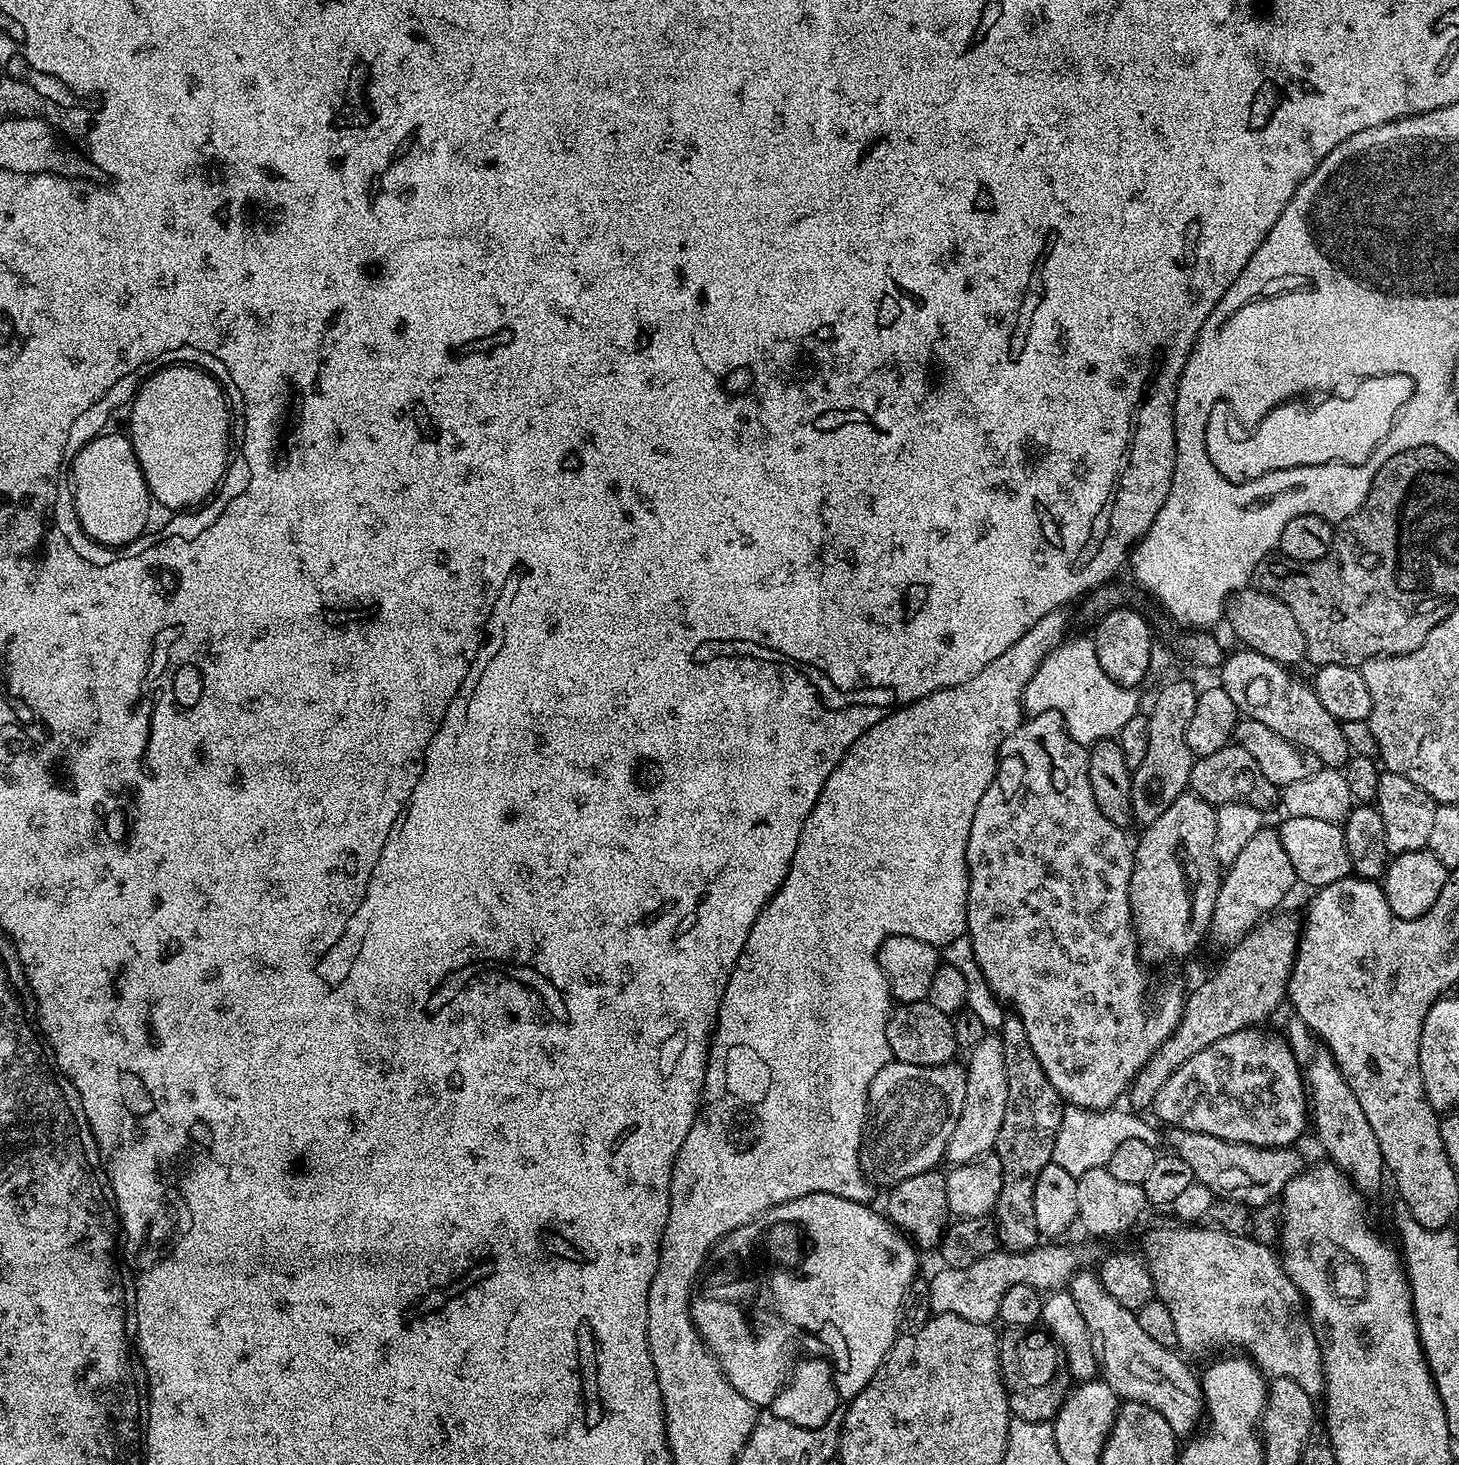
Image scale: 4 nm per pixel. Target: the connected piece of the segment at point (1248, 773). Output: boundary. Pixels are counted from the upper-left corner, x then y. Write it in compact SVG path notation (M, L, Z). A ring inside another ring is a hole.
M1235 742L1226 745L1215 754L1206 754L1193 763L1192 773L1188 779L1191 795L1202 798L1208 804L1219 806L1238 802L1249 804L1261 810L1276 808L1278 804L1278 786L1258 770L1258 762L1247 750L1242 750Z

